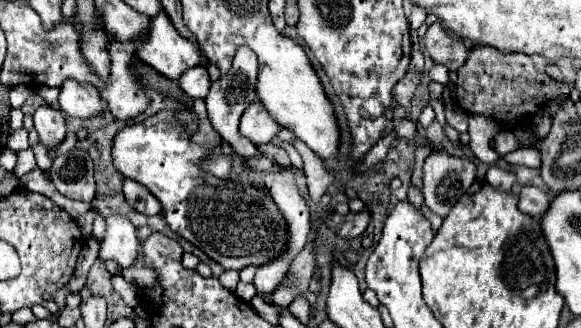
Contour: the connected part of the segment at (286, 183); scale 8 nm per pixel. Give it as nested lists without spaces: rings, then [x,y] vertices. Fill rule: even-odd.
[[[279,164],[279,166],[281,166],[281,172],[265,174],[263,182],[289,222],[289,232],[291,232],[293,240],[289,244],[287,260],[293,260],[307,242],[307,234],[311,228],[309,226],[309,208],[297,190],[293,166],[291,164]]]

